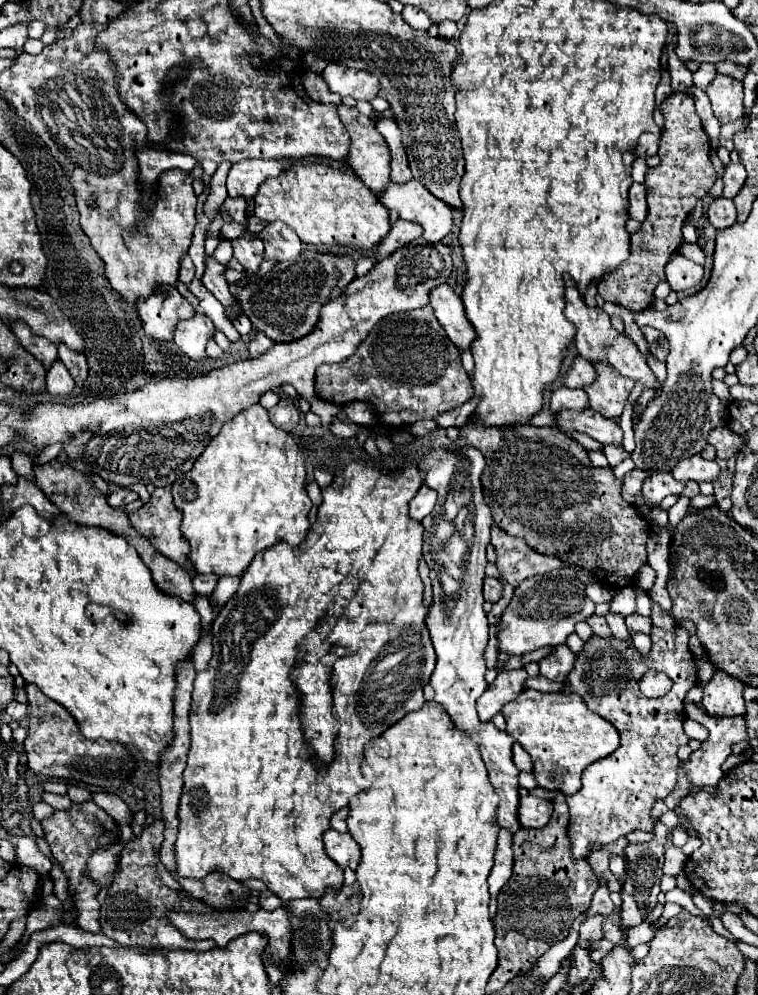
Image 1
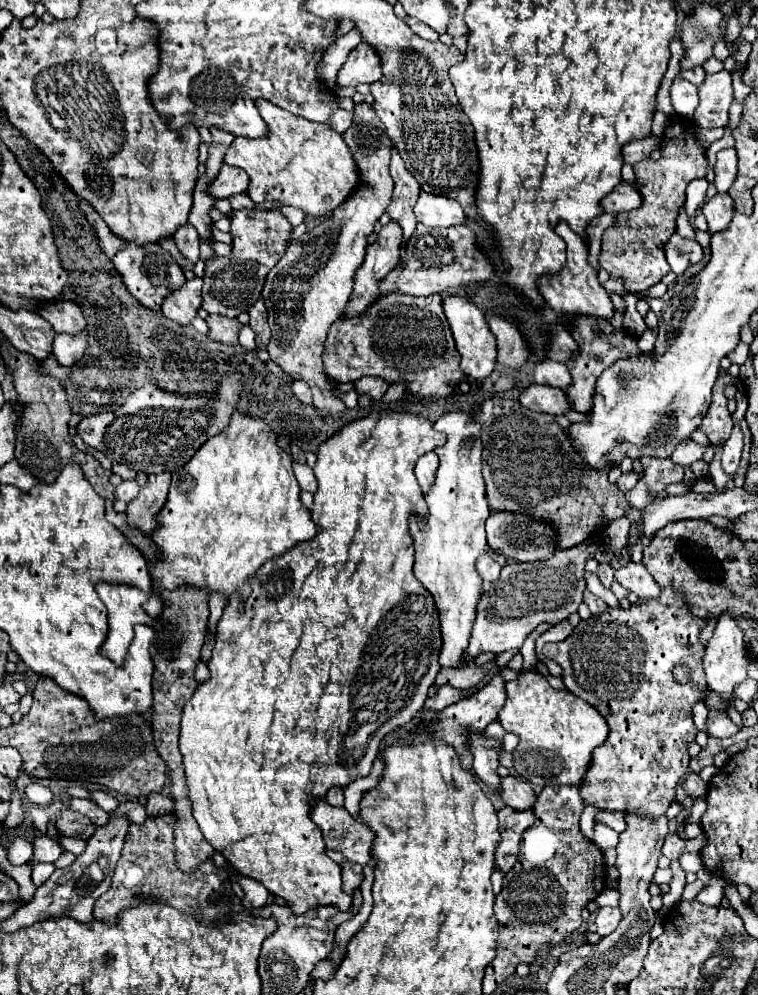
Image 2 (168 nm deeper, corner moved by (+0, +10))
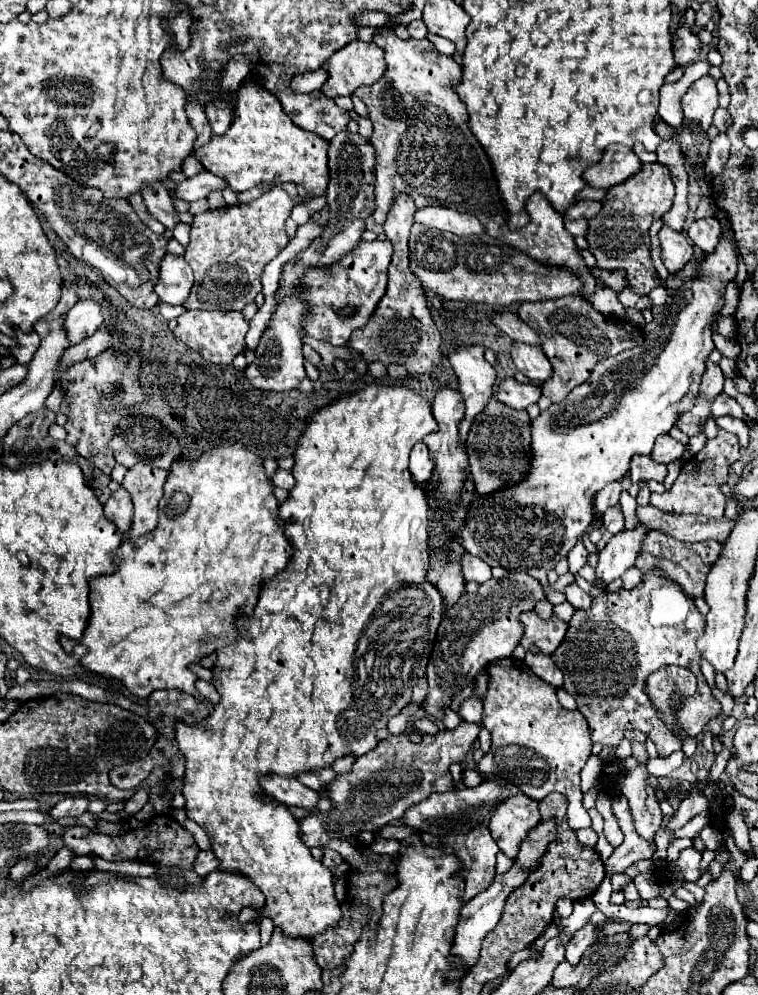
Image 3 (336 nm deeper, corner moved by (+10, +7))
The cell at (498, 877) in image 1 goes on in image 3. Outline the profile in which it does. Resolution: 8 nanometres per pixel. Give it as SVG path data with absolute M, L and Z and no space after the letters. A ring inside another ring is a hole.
M519 792L515 796L509 796L495 808L489 830L501 852L509 858L515 858L515 852L519 852L519 840L523 840L523 836L527 836L527 832L539 820L539 802Z

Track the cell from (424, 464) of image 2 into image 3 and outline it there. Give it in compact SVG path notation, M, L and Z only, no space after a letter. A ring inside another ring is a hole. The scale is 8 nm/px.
M417 442L411 452L411 464L409 470L417 482L429 480L433 472L433 460L429 458L429 448L425 442Z

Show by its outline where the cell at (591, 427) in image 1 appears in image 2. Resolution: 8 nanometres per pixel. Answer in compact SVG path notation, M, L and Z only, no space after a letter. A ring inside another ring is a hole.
M531 385L527 387L521 397L521 405L537 411L537 413L549 413L549 415L565 415L565 411L571 411L571 401L561 389L553 389L547 385Z

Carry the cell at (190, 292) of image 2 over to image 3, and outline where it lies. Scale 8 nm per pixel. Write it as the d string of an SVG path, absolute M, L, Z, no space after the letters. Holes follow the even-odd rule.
M165 254L159 262L159 278L155 284L155 292L161 302L167 304L183 304L193 286L193 272L183 256Z

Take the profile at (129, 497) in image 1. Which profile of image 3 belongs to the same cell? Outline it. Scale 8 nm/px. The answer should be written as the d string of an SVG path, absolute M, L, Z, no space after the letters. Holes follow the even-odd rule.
M119 488L109 496L105 502L105 516L117 524L117 528L123 532L123 536L129 536L131 530L131 518L133 518L133 504L131 498L127 496L125 488Z

